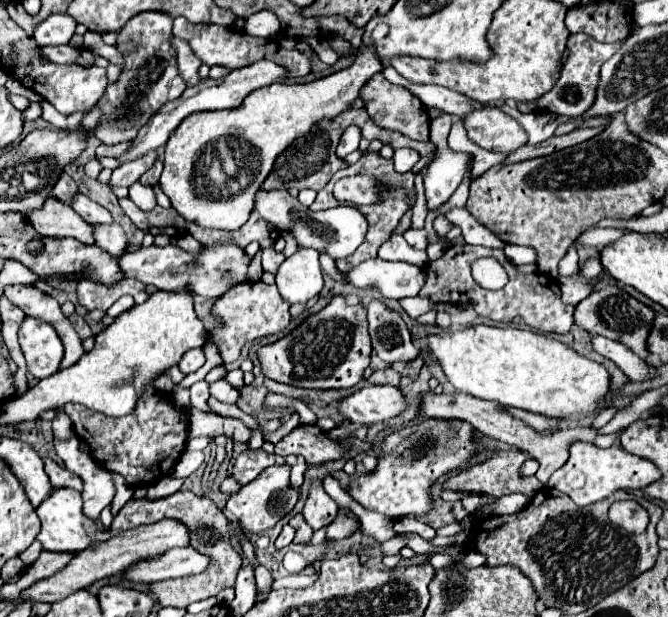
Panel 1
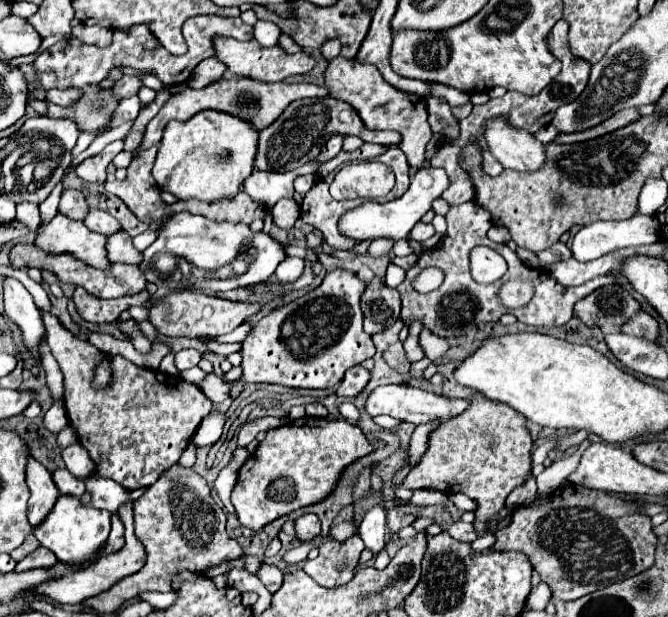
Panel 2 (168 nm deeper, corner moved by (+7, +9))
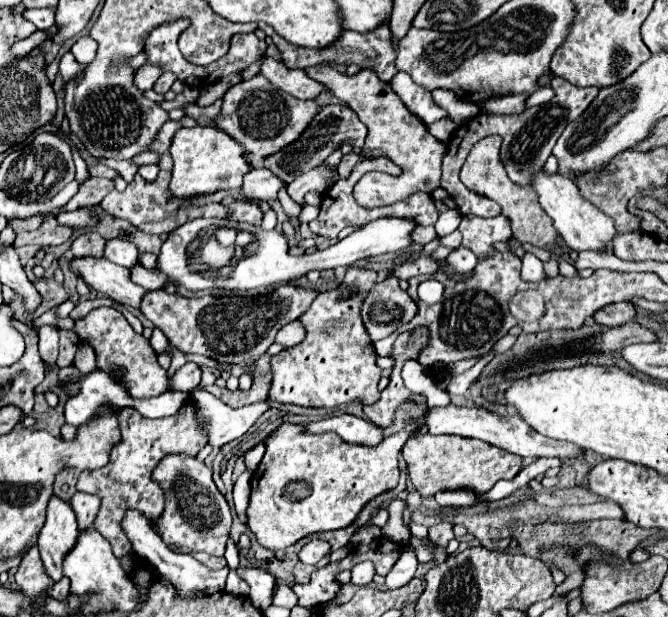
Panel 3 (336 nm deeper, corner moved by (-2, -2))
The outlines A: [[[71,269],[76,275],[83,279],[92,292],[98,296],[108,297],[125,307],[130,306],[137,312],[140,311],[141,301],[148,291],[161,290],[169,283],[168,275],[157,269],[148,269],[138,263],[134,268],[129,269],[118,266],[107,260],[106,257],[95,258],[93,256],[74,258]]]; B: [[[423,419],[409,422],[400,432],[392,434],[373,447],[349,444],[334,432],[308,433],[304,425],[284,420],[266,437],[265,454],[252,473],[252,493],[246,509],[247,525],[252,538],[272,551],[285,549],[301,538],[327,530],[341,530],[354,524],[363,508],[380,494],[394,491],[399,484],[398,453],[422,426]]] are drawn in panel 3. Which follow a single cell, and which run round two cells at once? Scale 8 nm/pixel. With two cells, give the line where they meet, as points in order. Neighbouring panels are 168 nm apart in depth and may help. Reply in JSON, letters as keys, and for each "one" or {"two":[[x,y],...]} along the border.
{"A":{"two":[[131,269],[130,278],[135,283],[149,290]]},"B":"one"}

